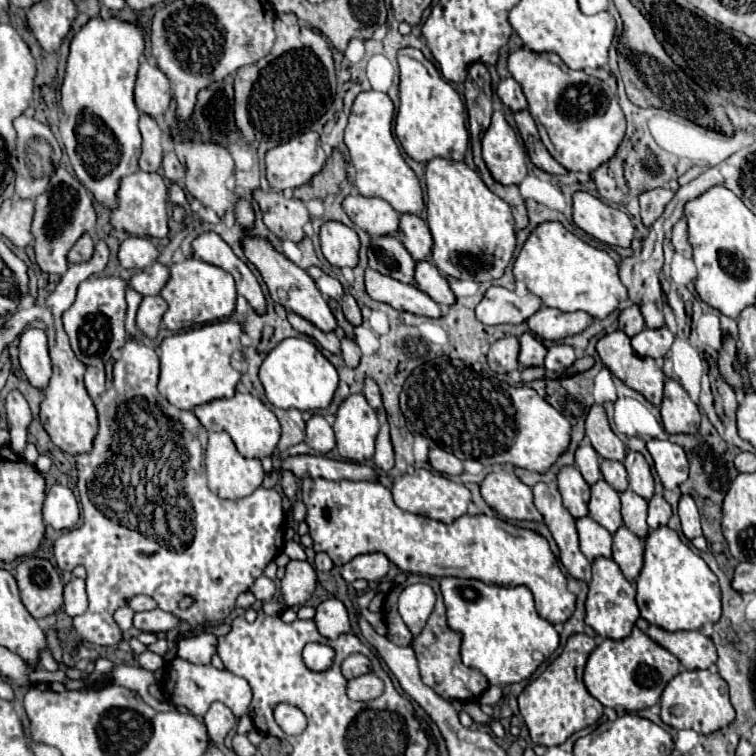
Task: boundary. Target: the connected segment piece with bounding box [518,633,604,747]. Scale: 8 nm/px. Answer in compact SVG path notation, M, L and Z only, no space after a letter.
M584 633L572 635L568 639L564 651L560 653L560 657L554 663L550 663L546 667L546 671L520 693L520 697L518 697L520 713L526 721L530 737L536 745L544 745L544 747L562 745L572 733L576 733L588 725L594 725L602 717L602 711L604 711L602 703L588 693L588 689L582 681L586 659L594 647L596 647L596 643L592 637L588 637Z

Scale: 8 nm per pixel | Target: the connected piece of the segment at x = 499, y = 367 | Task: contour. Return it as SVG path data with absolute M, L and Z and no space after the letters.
M502 337L490 345L488 351L488 365L496 373L510 373L518 369L518 339L516 337Z

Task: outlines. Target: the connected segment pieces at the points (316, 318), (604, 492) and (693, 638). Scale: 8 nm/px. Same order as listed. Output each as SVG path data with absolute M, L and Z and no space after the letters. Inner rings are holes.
M248 237L244 241L244 253L248 257L248 261L260 271L264 283L268 285L268 291L270 291L270 297L282 305L286 311L292 311L300 317L304 317L306 321L314 323L320 331L328 333L328 331L334 331L338 325L336 325L336 319L328 307L328 303L324 301L320 289L316 287L314 279L304 271L300 269L298 265L294 265L290 259L286 259L282 253L278 253L268 241L264 239L256 239L256 237Z
M600 479L596 485L592 485L590 517L596 523L600 523L602 527L606 527L610 533L616 533L622 525L620 495L604 479Z
M644 619L636 621L636 627L640 627L652 641L656 641L660 647L670 651L686 671L694 669L710 669L718 655L716 647L710 637L702 635L700 631L680 631L680 633L668 633L656 625L650 625Z

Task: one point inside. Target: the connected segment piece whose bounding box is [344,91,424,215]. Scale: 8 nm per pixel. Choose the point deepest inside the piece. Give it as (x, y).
(381, 171)

